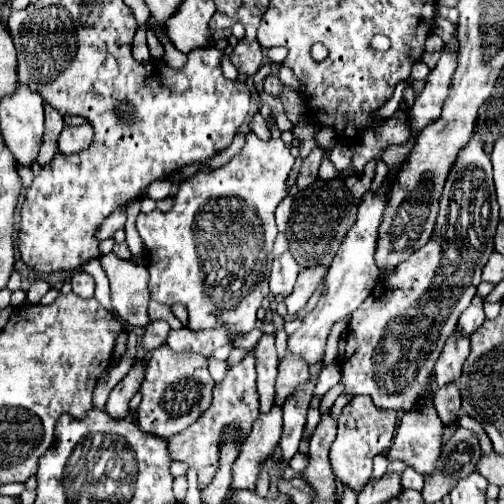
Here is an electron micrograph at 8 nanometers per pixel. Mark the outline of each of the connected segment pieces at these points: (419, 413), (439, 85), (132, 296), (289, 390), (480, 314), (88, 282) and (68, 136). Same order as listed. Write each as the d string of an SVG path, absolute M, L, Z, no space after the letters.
M424 392L422 400L416 404L416 408L404 412L404 416L398 422L396 436L392 448L386 452L386 458L392 460L404 460L408 466L412 466L418 474L428 474L434 468L434 462L440 456L442 448L442 420L436 414L436 408L432 404L432 392Z
M441 52L436 68L428 74L426 86L424 86L422 94L416 98L416 102L408 114L408 122L410 122L412 130L420 132L428 122L432 122L432 120L436 120L436 116L440 116L442 102L448 96L448 84L456 70L457 60L458 53Z
M108 252L100 256L102 270L110 280L110 300L114 312L132 326L146 326L148 320L148 268L120 260Z
M284 356L280 368L278 368L278 378L276 378L276 406L284 406L284 402L298 390L300 384L308 382L308 366L302 364L298 356Z
M474 296L472 298L472 304L464 310L464 314L460 316L460 330L464 332L464 334L470 334L470 332L474 332L478 326L482 326L482 322L484 322L484 300L482 300L482 296Z
M74 272L70 284L72 284L74 294L78 294L80 298L92 298L94 296L94 278L90 274Z
M84 124L84 126L76 126L76 128L64 128L60 138L58 138L58 146L62 154L76 154L86 150L92 144L92 126Z

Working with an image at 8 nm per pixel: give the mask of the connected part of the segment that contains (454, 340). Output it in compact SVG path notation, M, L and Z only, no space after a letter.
M454 330L454 334L446 340L444 350L434 366L438 388L442 388L448 382L456 382L460 378L462 364L468 358L468 352L470 352L470 338L464 336L460 330Z

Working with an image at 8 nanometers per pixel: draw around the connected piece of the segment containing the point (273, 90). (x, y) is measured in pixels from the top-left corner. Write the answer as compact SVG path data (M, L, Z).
M268 74L266 80L264 80L264 90L270 94L270 96L280 96L284 84L280 82L280 78L276 74Z

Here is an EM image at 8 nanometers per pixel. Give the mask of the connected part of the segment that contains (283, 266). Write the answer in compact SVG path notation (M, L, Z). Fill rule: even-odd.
M284 252L280 258L274 260L272 264L272 274L270 274L270 292L274 296L288 296L296 284L296 276L300 272L300 266L292 258L290 252Z

